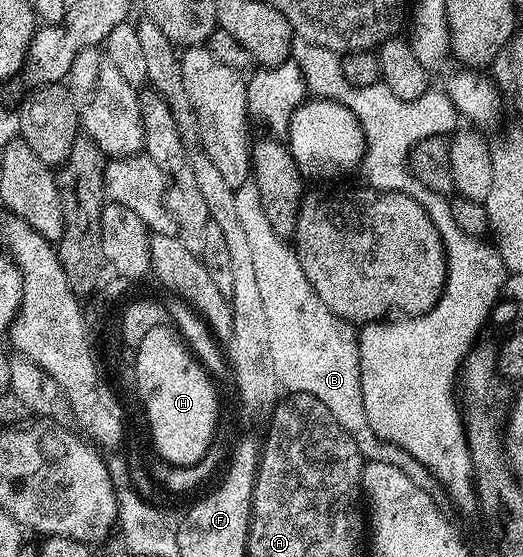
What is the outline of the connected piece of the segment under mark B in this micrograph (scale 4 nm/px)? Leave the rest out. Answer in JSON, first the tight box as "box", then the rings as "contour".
{"box":[235,182,448,506],"contour":[[[248,182],[235,189],[235,201],[237,202],[237,214],[245,229],[248,241],[251,243],[253,253],[253,263],[257,274],[257,283],[261,290],[261,298],[265,305],[265,315],[269,321],[269,351],[273,358],[273,370],[277,370],[277,378],[280,385],[288,393],[304,392],[305,394],[313,394],[313,398],[318,398],[329,410],[329,414],[333,414],[333,418],[337,418],[337,422],[341,425],[341,430],[349,433],[353,439],[359,444],[359,453],[362,454],[364,461],[372,460],[373,462],[389,462],[389,466],[397,466],[397,470],[401,470],[401,474],[405,474],[417,486],[421,486],[421,490],[425,490],[435,500],[435,503],[443,506],[448,503],[447,492],[439,485],[439,480],[425,466],[421,466],[421,462],[417,462],[417,458],[413,458],[411,454],[405,450],[401,450],[396,444],[391,444],[387,440],[379,439],[379,435],[369,426],[369,420],[365,418],[365,406],[361,392],[361,366],[359,365],[359,334],[356,325],[350,320],[342,320],[337,314],[333,314],[329,310],[329,306],[325,306],[325,302],[321,302],[321,298],[317,298],[317,294],[313,290],[313,286],[309,286],[309,278],[305,278],[305,270],[301,270],[301,262],[299,255],[295,253],[294,247],[284,237],[277,234],[277,230],[273,230],[272,224],[269,223],[269,217],[265,214],[265,206],[262,205],[261,190],[257,188],[254,182]]]}

